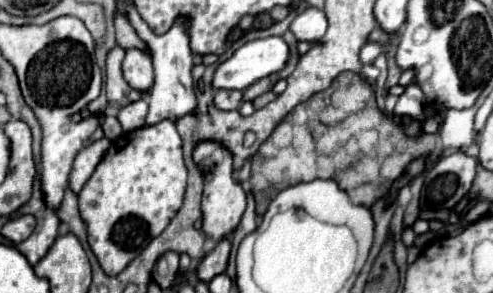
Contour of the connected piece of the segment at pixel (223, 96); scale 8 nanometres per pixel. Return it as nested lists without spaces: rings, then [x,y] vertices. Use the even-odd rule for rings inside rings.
[[[219,89],[215,93],[215,105],[219,109],[239,109],[243,103],[243,91],[223,91]]]

